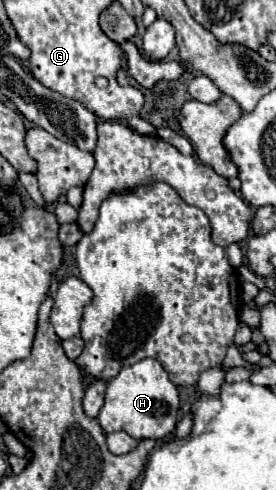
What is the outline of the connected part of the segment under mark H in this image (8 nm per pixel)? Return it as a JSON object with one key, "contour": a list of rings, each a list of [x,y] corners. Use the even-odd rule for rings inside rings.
{"contour":[[[144,358],[132,366],[124,366],[116,378],[108,382],[102,406],[97,419],[106,434],[124,430],[136,440],[158,438],[164,440],[176,428],[178,420],[178,388],[170,382],[166,370],[154,358]]]}

